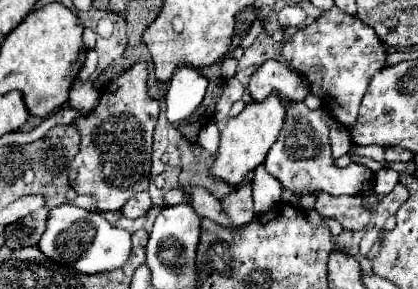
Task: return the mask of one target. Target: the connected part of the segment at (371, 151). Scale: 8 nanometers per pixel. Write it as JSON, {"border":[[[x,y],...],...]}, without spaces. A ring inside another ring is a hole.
{"border":[[[352,144],[352,148],[354,148],[360,156],[372,158],[372,160],[376,160],[376,162],[382,164],[382,166],[388,166],[388,162],[386,162],[386,158],[384,158],[384,148],[380,148],[380,146],[356,146],[356,144]]]}

